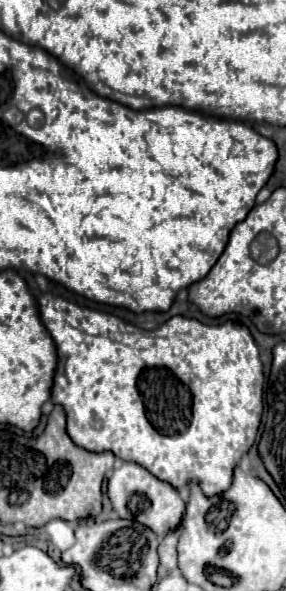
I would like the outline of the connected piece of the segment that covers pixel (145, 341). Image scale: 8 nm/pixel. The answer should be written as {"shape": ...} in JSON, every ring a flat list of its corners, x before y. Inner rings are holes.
{"shape":[[42,295,38,299,38,309,40,309,40,317,42,323,46,325,46,329,50,331,56,349,58,349,58,367,56,367,56,375,54,375,54,387,52,387,52,403,62,405,68,417,68,435,72,437,72,441,80,447,84,447,86,451,112,451,116,457,120,457,122,461,132,461,138,463,142,467,146,467,154,477,158,477,160,481,170,483,174,489,180,489,184,485,188,485,190,481,196,481,204,495,212,497,212,495,220,495,220,491,226,491,232,485,232,471,238,465,238,461,242,459,244,453,250,451,258,427,260,427,260,419,262,419,262,409,264,409,264,371,262,371,262,361,260,361,260,353,258,347,248,331,246,325,240,323,232,323,226,321,224,325,204,325,196,319,186,319,186,317,172,317,170,321,166,321,160,329,156,331,144,331,136,325,130,325,122,319,118,319,116,315,110,313,102,313,102,311,94,311,94,309,84,309,80,305,74,305,62,297,56,295]]}

